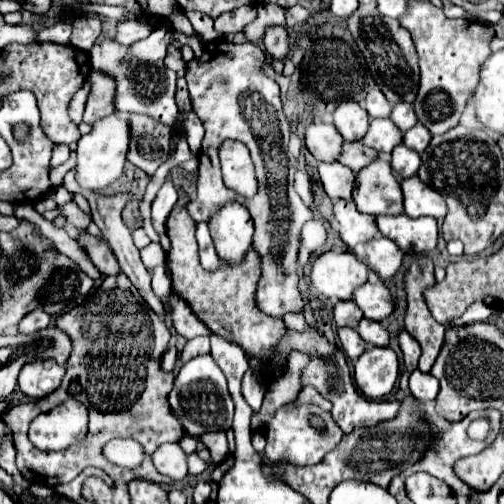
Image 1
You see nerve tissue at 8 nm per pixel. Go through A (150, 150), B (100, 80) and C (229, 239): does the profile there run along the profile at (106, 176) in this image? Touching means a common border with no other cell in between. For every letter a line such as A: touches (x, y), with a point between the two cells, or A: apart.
A: touches (129, 139)
B: touches (102, 117)
C: apart

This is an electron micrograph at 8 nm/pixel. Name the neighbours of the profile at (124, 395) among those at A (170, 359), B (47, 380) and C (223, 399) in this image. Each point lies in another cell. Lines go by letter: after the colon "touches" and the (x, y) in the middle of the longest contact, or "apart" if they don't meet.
A: touches (160, 361)
B: touches (52, 391)
C: touches (171, 408)

